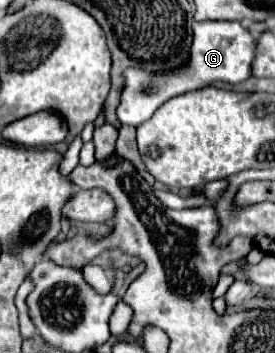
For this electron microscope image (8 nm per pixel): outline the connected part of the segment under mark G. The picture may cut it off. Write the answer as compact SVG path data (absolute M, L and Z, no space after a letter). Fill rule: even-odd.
M195 21L193 23L193 43L189 59L171 71L151 73L141 67L127 67L123 71L125 87L121 91L121 101L117 107L117 117L123 125L141 125L145 123L155 109L159 109L171 97L177 97L187 91L203 89L213 81L241 83L251 75L251 61L255 57L255 39L239 21Z

